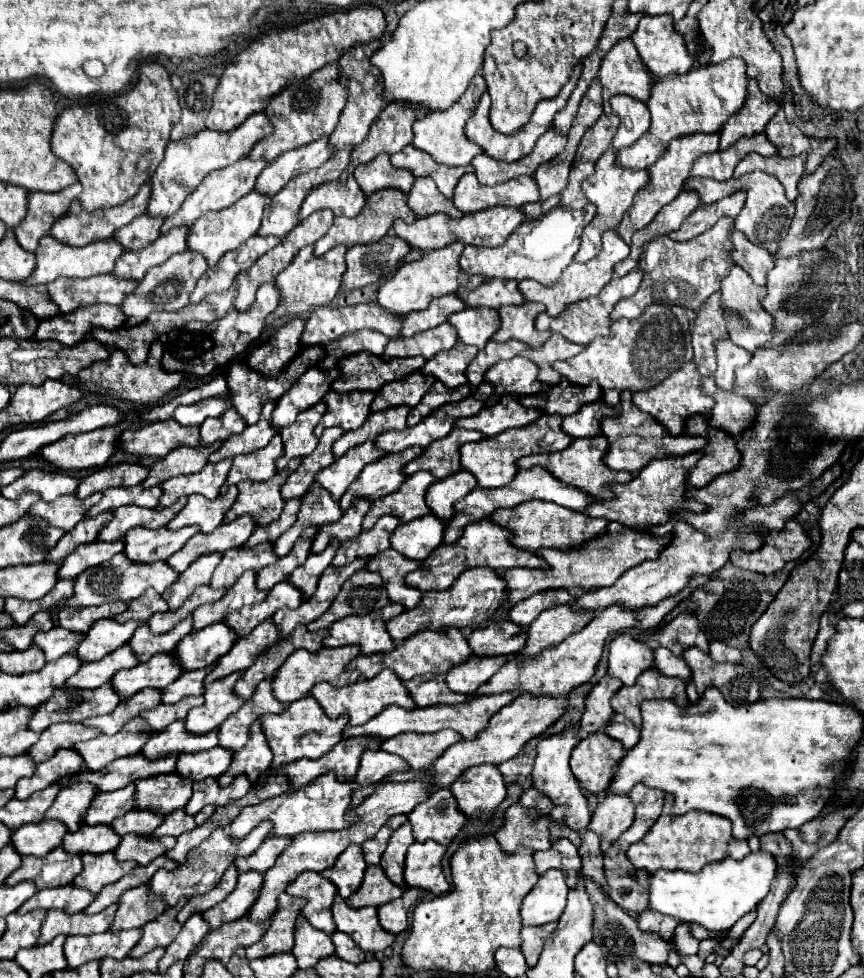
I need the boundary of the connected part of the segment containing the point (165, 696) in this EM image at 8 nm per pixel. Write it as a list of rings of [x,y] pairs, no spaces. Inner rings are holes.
[[[206,670],[182,672],[182,676],[178,680],[174,680],[170,686],[166,686],[162,690],[162,702],[172,704],[186,696],[202,696],[206,690],[204,678],[206,678]]]

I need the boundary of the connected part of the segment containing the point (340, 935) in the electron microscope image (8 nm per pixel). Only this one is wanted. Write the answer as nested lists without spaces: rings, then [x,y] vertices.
[[[334,932],[332,942],[336,946],[336,956],[338,958],[348,960],[348,962],[362,962],[362,960],[366,960],[366,954],[344,932]]]

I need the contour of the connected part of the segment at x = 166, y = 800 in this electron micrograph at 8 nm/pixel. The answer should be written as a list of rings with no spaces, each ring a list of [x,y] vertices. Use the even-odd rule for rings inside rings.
[[[178,772],[138,780],[134,808],[170,814],[172,810],[186,806],[186,800],[192,796],[192,784],[192,780],[182,780]]]

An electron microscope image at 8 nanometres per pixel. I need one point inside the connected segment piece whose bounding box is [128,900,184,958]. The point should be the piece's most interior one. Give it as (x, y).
(160, 932)

